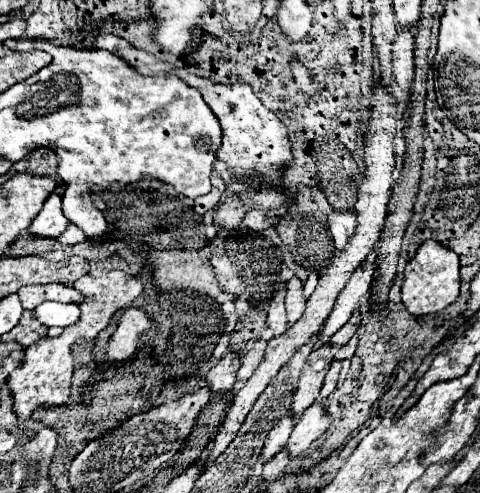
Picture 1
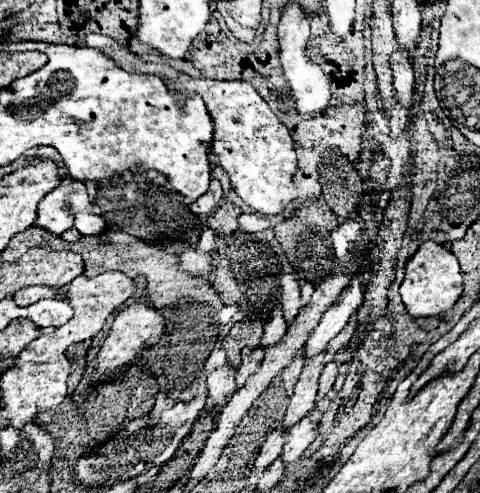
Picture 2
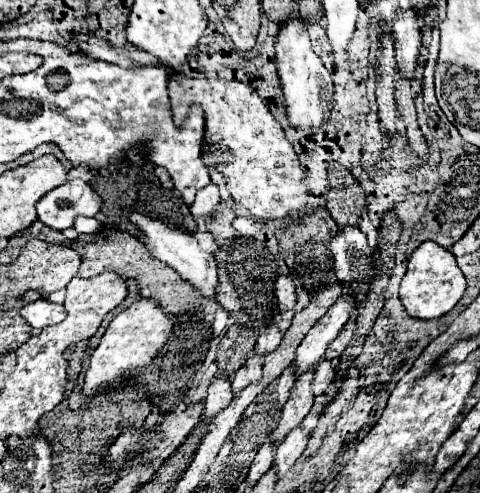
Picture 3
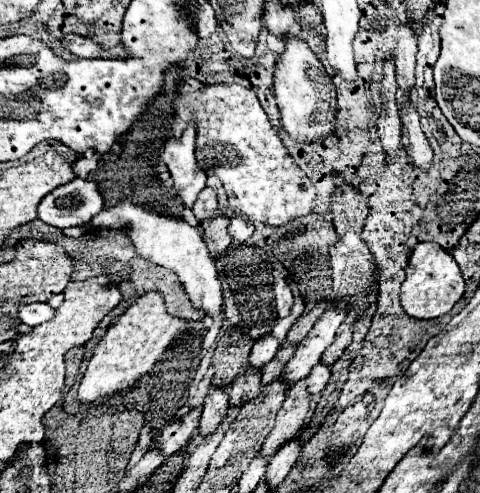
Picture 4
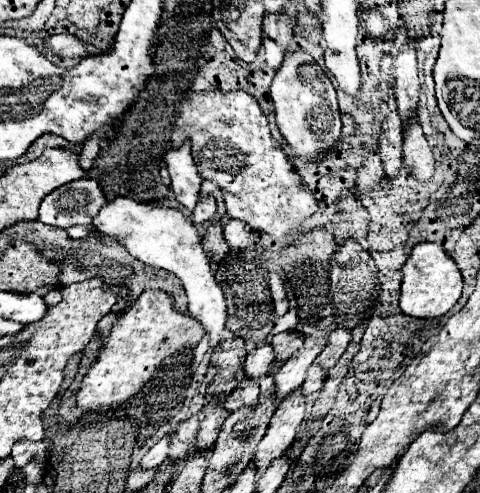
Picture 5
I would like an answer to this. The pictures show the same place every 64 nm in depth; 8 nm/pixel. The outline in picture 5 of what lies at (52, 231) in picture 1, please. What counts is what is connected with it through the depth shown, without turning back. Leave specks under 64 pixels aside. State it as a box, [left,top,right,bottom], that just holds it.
[38,178,106,228]

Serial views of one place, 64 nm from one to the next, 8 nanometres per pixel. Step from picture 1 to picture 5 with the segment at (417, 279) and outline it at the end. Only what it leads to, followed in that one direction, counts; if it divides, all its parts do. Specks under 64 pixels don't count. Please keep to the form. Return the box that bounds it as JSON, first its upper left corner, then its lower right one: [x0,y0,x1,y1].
[400,242,462,318]

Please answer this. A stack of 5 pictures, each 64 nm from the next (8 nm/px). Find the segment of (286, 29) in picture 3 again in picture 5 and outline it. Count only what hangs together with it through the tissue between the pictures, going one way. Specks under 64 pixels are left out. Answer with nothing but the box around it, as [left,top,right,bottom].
[270,50,342,162]

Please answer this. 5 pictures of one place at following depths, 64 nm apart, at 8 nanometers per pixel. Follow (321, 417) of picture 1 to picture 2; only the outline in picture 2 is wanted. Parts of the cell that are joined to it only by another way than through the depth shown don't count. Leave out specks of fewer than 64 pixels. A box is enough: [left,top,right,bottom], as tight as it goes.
[280,416,318,466]

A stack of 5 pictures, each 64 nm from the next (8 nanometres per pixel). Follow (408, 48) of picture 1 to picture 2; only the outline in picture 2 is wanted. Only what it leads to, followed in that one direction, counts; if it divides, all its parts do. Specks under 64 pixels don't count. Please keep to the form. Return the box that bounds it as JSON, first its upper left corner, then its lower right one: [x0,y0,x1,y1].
[392,50,414,110]

